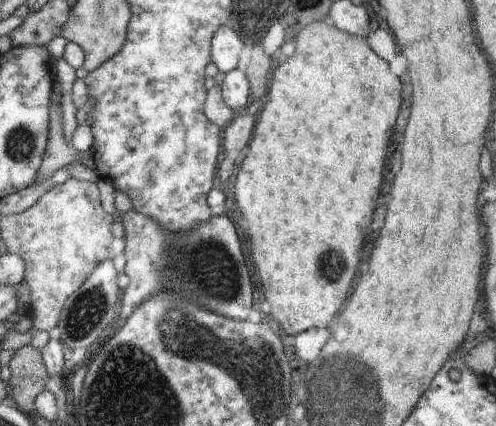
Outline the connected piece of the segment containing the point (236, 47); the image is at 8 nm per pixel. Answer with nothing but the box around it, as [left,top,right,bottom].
[211,22,245,73]

